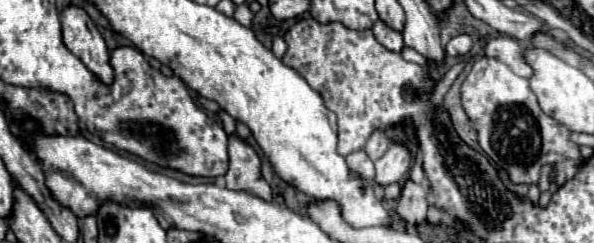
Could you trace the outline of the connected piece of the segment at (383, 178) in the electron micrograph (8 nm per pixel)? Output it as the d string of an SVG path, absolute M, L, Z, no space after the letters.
M394 141L390 145L390 149L386 151L386 155L374 163L376 165L374 181L384 187L390 183L396 183L408 173L410 163L412 163L412 155L410 155L408 147L400 141Z

